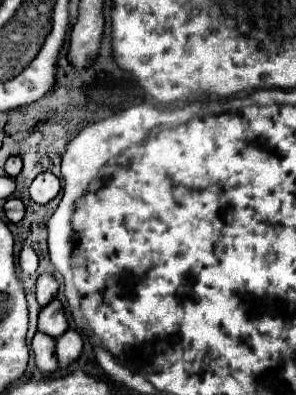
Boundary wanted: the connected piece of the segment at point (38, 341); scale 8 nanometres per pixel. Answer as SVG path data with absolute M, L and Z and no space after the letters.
M35 333L31 341L31 349L35 353L35 363L39 371L43 373L53 373L57 371L57 359L55 359L55 341L49 335Z

